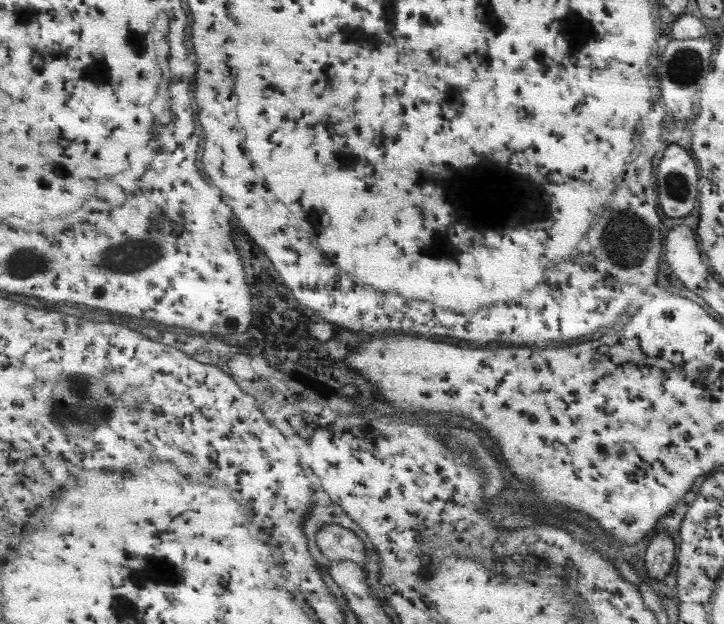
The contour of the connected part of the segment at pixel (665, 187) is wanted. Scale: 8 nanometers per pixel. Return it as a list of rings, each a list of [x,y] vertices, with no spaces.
[[[669,144],[665,148],[657,168],[657,196],[665,216],[681,218],[691,212],[697,194],[695,172],[695,162],[681,146]]]

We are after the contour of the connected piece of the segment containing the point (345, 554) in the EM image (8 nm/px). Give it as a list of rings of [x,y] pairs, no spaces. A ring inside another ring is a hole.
[[[327,524],[325,528],[321,528],[317,534],[317,542],[323,554],[331,560],[353,560],[357,564],[363,564],[367,560],[363,540],[351,530],[337,524]]]

